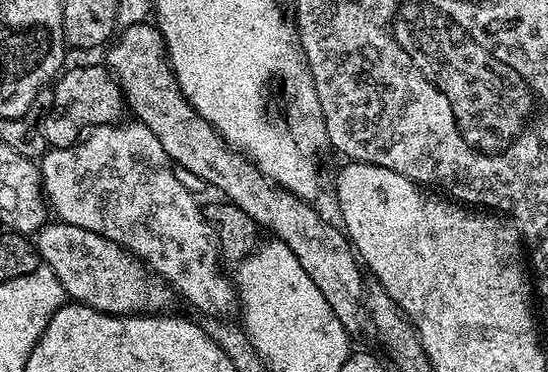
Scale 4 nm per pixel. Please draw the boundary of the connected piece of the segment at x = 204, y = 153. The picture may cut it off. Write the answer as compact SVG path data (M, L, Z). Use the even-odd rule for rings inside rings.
M147 21L121 28L108 50L110 52L104 63L122 91L129 114L134 114L131 116L137 122L156 133L156 141L164 145L164 153L168 153L171 163L181 168L187 176L195 175L211 183L216 190L223 191L226 194L223 196L244 209L244 213L248 213L248 217L252 217L259 228L266 230L267 227L273 238L288 245L288 249L296 253L296 261L304 265L304 273L308 273L316 289L324 293L324 301L328 301L332 313L342 322L347 332L354 333L361 323L363 326L364 271L357 254L351 248L350 240L337 226L334 228L332 224L325 223L318 216L314 205L282 190L260 174L242 152L229 147L214 126L194 112L179 89L174 72L170 70L166 42L157 26Z

